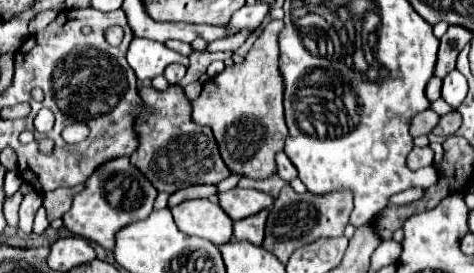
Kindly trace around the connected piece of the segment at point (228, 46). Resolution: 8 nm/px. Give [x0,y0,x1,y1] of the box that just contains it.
[207,29,251,51]

